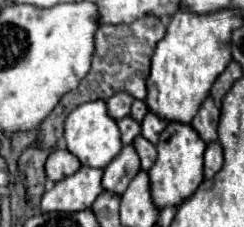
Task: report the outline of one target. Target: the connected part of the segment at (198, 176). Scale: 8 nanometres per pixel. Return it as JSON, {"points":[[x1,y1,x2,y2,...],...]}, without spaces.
{"points":[[170,122,164,128,164,132,160,134,160,142,158,142,156,150,158,150,158,158,156,158,154,166,148,170,152,202,158,210,162,210,166,206,180,206,186,198,190,198,194,194,194,190,204,180,202,168,204,168,206,142,202,142,200,136,188,124]]}

